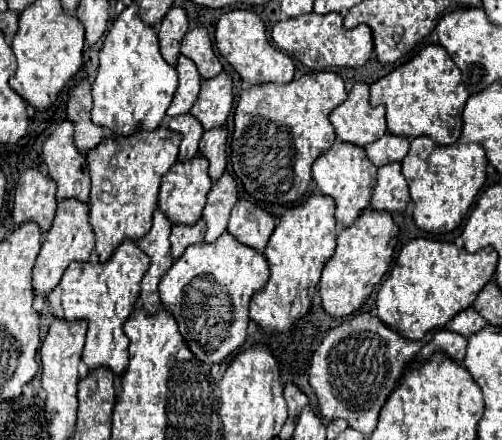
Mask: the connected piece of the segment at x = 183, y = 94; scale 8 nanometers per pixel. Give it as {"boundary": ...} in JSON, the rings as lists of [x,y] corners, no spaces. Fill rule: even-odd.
{"boundary":[[[186,56],[178,58],[176,72],[178,72],[178,90],[176,90],[176,96],[170,104],[170,108],[166,110],[166,116],[170,116],[170,118],[186,114],[194,106],[194,102],[200,94],[200,82],[202,82],[194,62],[188,60]]]}

